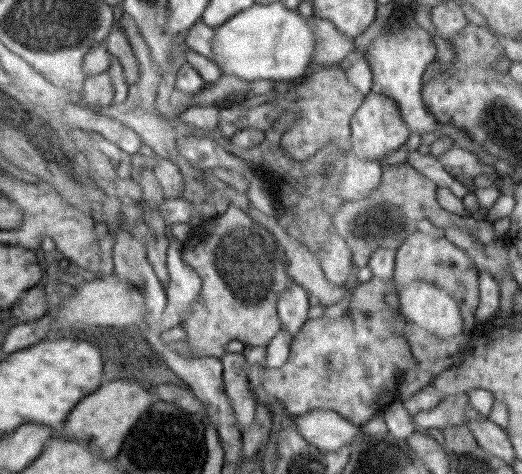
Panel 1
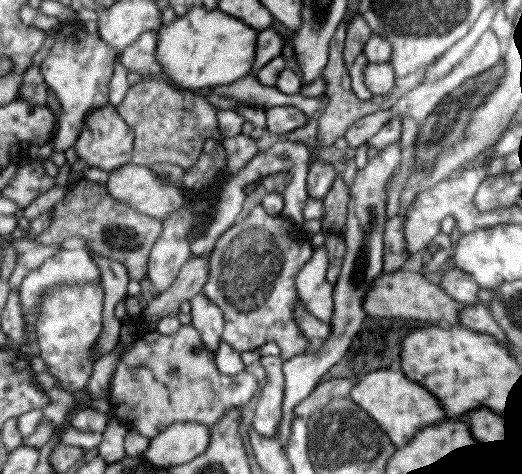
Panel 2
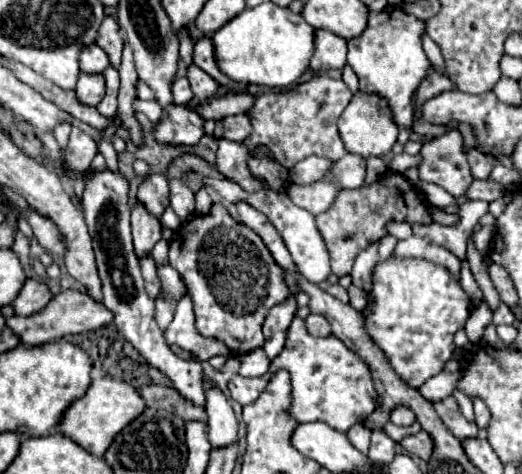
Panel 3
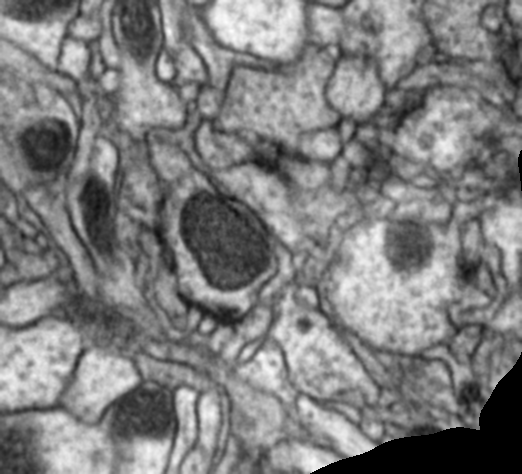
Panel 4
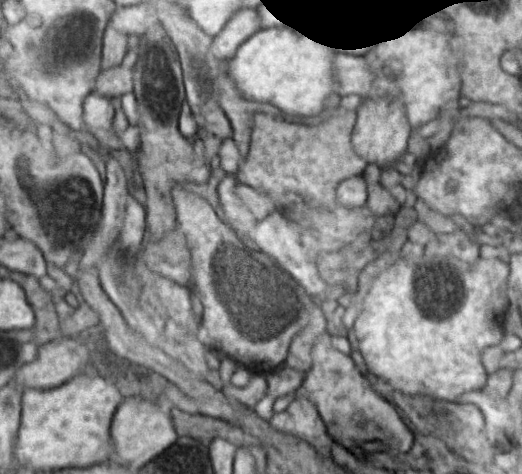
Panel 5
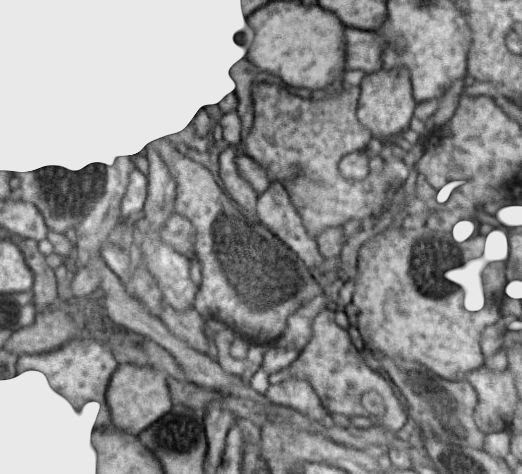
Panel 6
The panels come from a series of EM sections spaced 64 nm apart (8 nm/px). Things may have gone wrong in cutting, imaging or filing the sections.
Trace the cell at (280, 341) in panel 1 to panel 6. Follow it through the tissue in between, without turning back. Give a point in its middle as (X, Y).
(260, 383)

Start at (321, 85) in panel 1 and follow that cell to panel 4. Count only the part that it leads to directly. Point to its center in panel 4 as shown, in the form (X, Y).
(273, 109)

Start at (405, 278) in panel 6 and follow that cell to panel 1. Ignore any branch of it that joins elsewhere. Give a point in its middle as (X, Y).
(429, 306)

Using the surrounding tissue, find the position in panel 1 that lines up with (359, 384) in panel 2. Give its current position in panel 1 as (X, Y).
(147, 390)

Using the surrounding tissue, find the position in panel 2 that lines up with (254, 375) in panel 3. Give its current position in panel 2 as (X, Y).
(235, 375)

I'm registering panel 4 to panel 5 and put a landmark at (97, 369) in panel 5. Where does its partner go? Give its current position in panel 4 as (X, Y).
(65, 310)

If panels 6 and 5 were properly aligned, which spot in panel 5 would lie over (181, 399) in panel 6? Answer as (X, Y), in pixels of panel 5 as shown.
(187, 430)

